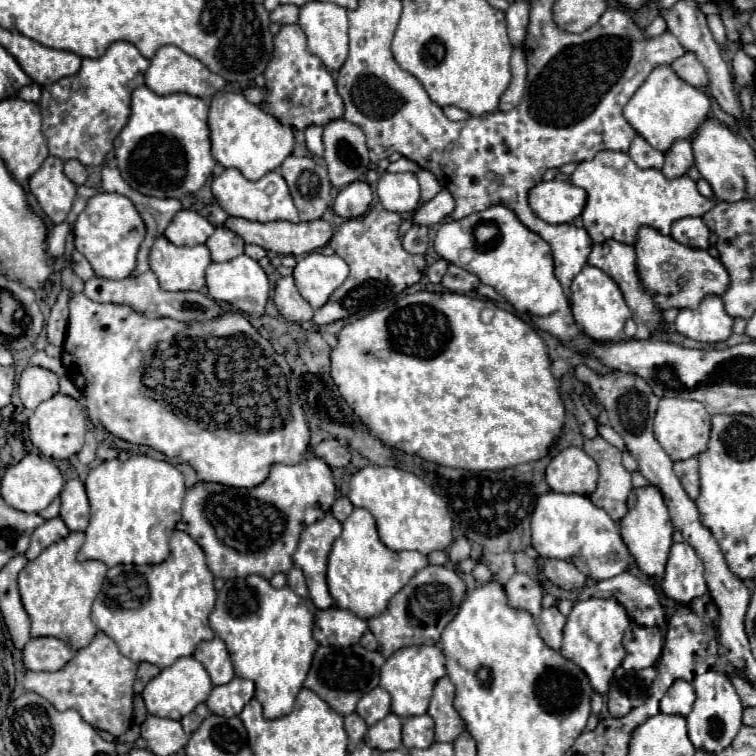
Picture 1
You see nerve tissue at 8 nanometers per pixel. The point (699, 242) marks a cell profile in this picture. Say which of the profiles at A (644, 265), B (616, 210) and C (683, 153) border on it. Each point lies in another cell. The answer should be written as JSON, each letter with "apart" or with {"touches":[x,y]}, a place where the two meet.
{"A":{"touches":[686,245]},"B":{"touches":[679,219]},"C":"apart"}

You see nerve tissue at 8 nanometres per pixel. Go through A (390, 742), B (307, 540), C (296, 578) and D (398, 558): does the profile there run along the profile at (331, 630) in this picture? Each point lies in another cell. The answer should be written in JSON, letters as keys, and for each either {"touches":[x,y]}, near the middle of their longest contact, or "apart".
{"A":"apart","B":{"touches":[325,609]},"C":"apart","D":{"touches":[352,611]}}

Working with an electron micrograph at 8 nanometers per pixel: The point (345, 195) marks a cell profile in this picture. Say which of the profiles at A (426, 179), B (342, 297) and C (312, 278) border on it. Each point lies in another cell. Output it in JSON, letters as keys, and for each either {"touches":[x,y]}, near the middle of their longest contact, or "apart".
{"A":"apart","B":{"touches":[362,215]},"C":"apart"}

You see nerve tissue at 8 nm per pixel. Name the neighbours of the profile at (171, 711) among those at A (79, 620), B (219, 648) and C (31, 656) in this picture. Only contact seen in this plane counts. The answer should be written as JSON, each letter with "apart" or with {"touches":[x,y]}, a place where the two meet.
{"A":"apart","B":{"touches":[205,668]},"C":"apart"}

